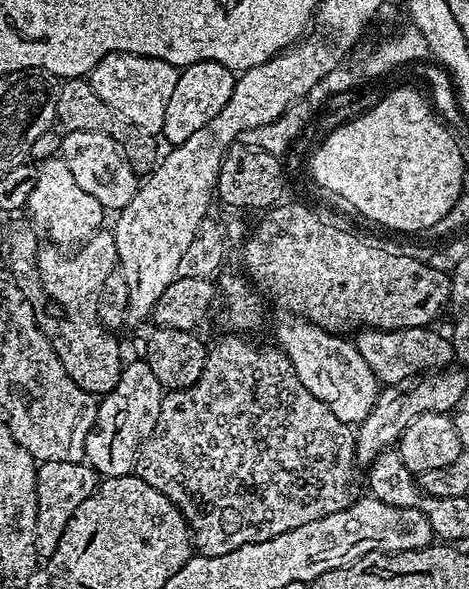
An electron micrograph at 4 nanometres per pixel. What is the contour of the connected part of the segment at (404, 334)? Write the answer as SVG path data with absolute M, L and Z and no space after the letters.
M420 326L396 330L363 330L357 336L356 346L379 384L400 387L404 381L411 382L418 376L443 372L453 362L451 340L429 329Z

